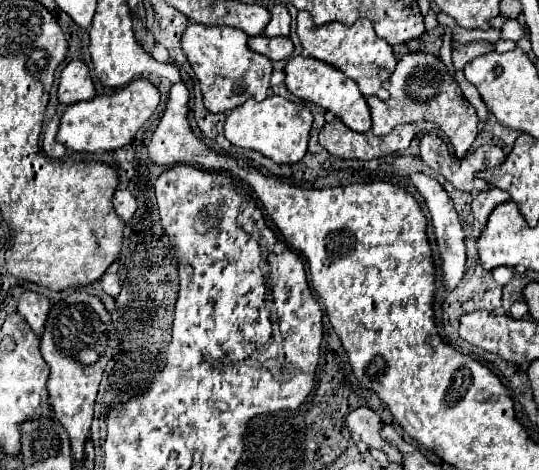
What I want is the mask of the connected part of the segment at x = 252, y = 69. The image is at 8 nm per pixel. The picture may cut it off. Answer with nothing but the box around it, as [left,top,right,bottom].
[181,23,271,113]

